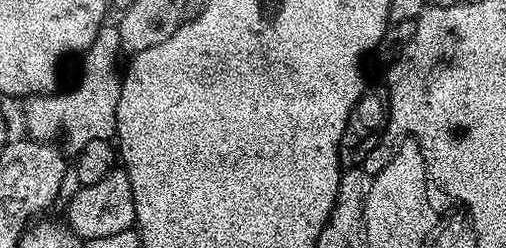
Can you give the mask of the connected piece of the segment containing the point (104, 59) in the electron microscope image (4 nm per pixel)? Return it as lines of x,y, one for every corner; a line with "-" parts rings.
101,26
84,53
82,77
70,91
40,94
24,102
25,133
31,140
54,141
61,131
64,133
65,148
72,153
79,152
86,144
95,140
111,140
116,133
117,107
124,82
124,61
121,49
121,33
117,26

